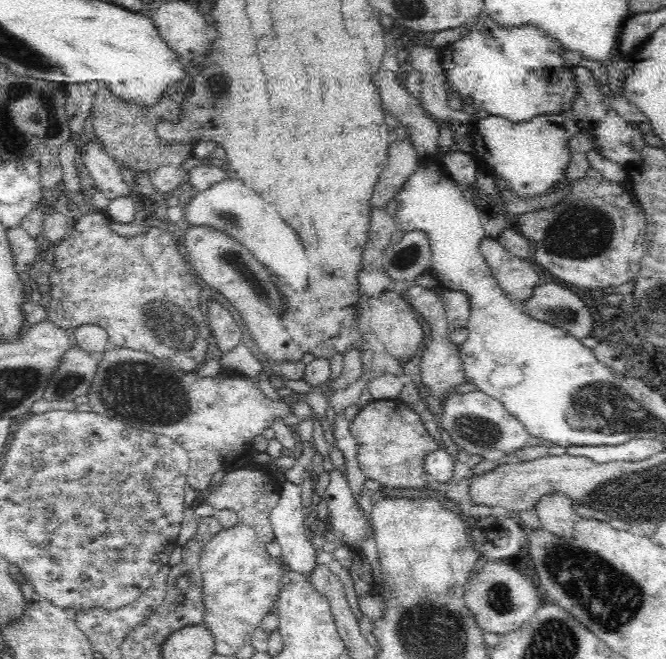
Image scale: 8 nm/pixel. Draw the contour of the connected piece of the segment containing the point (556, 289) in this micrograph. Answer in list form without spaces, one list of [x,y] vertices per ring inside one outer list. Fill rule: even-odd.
[[[552,282],[541,286],[537,285],[534,288],[533,296],[525,301],[521,308],[530,317],[550,326],[561,328],[564,332],[578,338],[578,340],[588,338],[594,332],[594,318],[592,318],[586,304],[571,290],[562,288],[562,286]]]

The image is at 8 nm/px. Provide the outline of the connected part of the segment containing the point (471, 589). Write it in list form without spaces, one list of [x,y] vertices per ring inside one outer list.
[[[484,562],[482,568],[469,577],[463,597],[482,632],[499,636],[515,632],[536,614],[543,597],[524,576],[512,564]]]

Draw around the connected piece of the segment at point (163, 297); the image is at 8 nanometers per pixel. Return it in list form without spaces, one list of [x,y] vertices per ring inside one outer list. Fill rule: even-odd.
[[[100,212],[81,216],[78,222],[71,226],[68,237],[63,238],[61,244],[55,246],[53,266],[49,272],[48,280],[52,300],[44,306],[44,309],[46,309],[46,319],[67,331],[72,331],[84,324],[102,327],[108,333],[111,347],[131,348],[132,350],[150,353],[160,360],[169,360],[174,368],[182,370],[184,376],[197,372],[201,366],[204,366],[204,362],[210,358],[207,351],[208,341],[206,340],[211,336],[211,328],[207,323],[207,315],[204,313],[204,308],[200,306],[199,287],[194,282],[192,274],[190,274],[188,263],[180,251],[178,251],[179,248],[176,247],[176,241],[166,232],[164,225],[155,222],[147,227],[145,235],[130,238],[119,236],[119,234],[110,230],[109,222],[107,214]]]

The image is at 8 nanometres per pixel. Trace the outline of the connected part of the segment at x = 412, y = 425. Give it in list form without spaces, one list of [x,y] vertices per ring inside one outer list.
[[[399,398],[392,400],[376,400],[368,403],[350,423],[350,435],[354,437],[357,446],[356,460],[366,478],[376,480],[381,485],[391,488],[424,487],[426,474],[423,458],[426,453],[444,448],[436,439],[428,435],[417,413]]]

